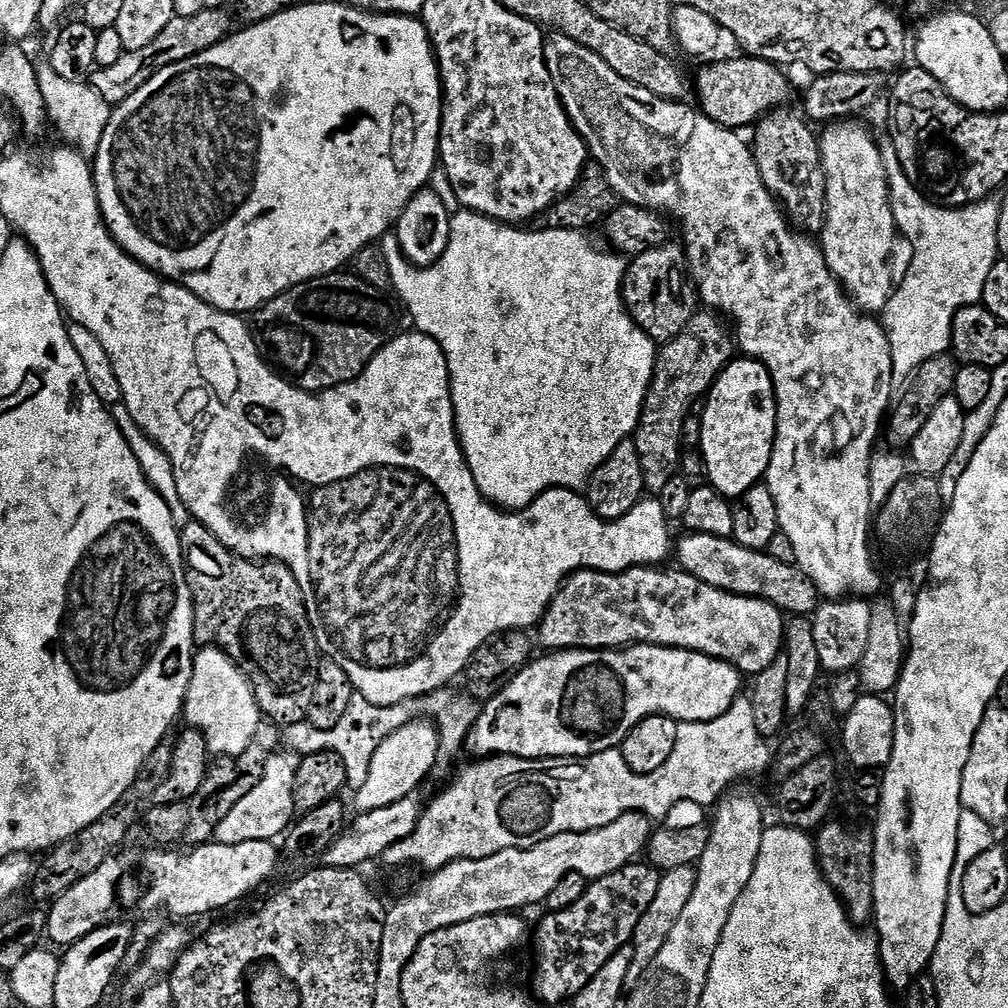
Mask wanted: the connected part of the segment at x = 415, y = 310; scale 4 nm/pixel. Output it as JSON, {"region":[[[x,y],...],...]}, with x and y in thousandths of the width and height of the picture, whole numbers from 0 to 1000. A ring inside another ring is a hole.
{"region":[[[456,208],[453,211],[444,220],[440,251],[426,266],[414,266],[406,262],[389,240],[385,240],[381,246],[381,262],[385,265],[385,274],[402,308],[413,320],[410,321],[412,328],[422,329],[431,335],[440,352],[454,441],[471,484],[483,499],[497,506],[515,506],[529,500],[547,484],[578,485],[597,462],[597,458],[605,454],[607,447],[630,430],[639,402],[639,392],[643,390],[647,378],[653,345],[619,309],[617,285],[621,269],[620,255],[606,248],[594,250],[582,238],[579,230],[543,224],[537,225],[537,230],[519,230],[519,225],[497,222],[473,210]]]}

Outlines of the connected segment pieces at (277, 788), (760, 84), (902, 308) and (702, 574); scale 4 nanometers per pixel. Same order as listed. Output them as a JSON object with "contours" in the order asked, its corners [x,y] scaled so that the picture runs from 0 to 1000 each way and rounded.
{"contours":[[[[282,754],[279,758],[267,757],[252,784],[248,784],[248,788],[244,788],[244,792],[240,792],[240,796],[236,796],[236,800],[232,800],[232,804],[228,804],[228,808],[224,808],[220,815],[216,815],[212,826],[213,836],[232,839],[236,835],[273,834],[281,830],[291,816],[294,806],[290,791],[291,765],[291,755]]],[[[737,58],[738,60],[714,60],[698,67],[690,75],[690,91],[694,94],[693,110],[717,127],[735,129],[764,111],[777,108],[782,99],[782,79],[775,68],[763,60]]],[[[885,169],[880,172],[881,177],[881,200],[885,205],[886,218],[889,221],[892,233],[897,234],[905,241],[905,259],[901,262],[901,267],[897,270],[897,275],[892,275],[891,281],[888,283],[887,289],[875,309],[875,324],[881,333],[881,356],[883,358],[883,373],[889,377],[897,377],[906,372],[910,365],[913,365],[920,357],[927,357],[931,353],[938,352],[941,346],[941,332],[943,330],[944,314],[952,306],[971,303],[975,296],[975,282],[978,280],[979,273],[982,268],[990,261],[990,247],[988,245],[988,228],[989,220],[992,215],[991,205],[983,197],[973,198],[967,202],[959,202],[956,206],[938,206],[932,201],[926,200],[924,197],[918,196],[906,187],[903,180],[897,176],[897,172],[892,169]]],[[[684,529],[669,544],[672,563],[683,571],[730,591],[747,592],[768,600],[776,609],[801,612],[810,603],[810,586],[805,578],[793,570],[787,561],[768,558],[757,547],[744,547],[730,537],[707,530]]]]}

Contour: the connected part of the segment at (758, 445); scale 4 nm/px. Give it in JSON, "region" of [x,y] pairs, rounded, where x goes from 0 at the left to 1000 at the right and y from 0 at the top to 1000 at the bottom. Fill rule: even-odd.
{"region":[[[745,355],[727,356],[701,386],[698,409],[693,410],[695,429],[692,445],[698,455],[701,479],[710,492],[739,492],[759,475],[768,432],[768,409],[764,404],[767,397],[761,367]]]}

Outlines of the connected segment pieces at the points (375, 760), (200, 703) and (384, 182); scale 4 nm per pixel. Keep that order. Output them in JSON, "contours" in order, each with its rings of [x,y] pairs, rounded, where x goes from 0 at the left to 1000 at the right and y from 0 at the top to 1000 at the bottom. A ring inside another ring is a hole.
{"contours":[[[[410,715],[386,728],[365,750],[365,767],[362,770],[360,767],[359,777],[352,783],[354,803],[357,806],[379,804],[379,800],[387,800],[410,789],[435,753],[435,745],[435,727],[428,717]]],[[[207,641],[193,648],[190,652],[190,672],[185,685],[181,714],[188,723],[198,726],[203,734],[205,745],[214,752],[233,752],[239,750],[248,740],[260,717],[260,707],[254,690],[250,687],[250,679],[242,671],[241,665],[226,650],[213,641]]],[[[303,2],[303,3],[302,3],[302,4],[301,4],[301,5],[300,5],[300,6],[296,6],[296,7],[295,7],[295,8],[289,8],[289,9],[288,9],[288,10],[284,10],[284,11],[283,11],[283,12],[281,12],[281,13],[280,13],[280,14],[272,14],[272,18],[264,18],[264,19],[263,19],[263,20],[261,20],[261,21],[260,21],[260,22],[256,22],[256,23],[255,23],[255,24],[248,24],[248,25],[245,25],[245,26],[242,26],[242,27],[239,27],[239,29],[240,29],[240,30],[239,30],[239,32],[237,32],[237,30],[234,30],[234,31],[231,31],[231,32],[230,32],[230,33],[229,33],[229,34],[227,34],[227,35],[225,35],[225,36],[223,36],[223,37],[222,37],[222,40],[221,40],[221,41],[220,41],[220,42],[216,42],[216,43],[215,43],[215,44],[214,44],[214,45],[212,45],[212,46],[211,46],[211,48],[208,48],[208,49],[206,49],[206,50],[204,50],[204,51],[203,51],[203,52],[201,52],[201,53],[200,53],[200,54],[192,54],[192,58],[185,58],[185,62],[173,62],[173,65],[165,65],[165,66],[164,66],[164,67],[157,67],[157,68],[154,68],[154,70],[152,70],[152,71],[151,71],[151,72],[150,72],[150,74],[148,74],[148,75],[147,75],[147,76],[146,76],[146,78],[144,78],[144,80],[143,80],[143,84],[142,84],[142,85],[140,85],[140,87],[138,87],[138,88],[137,88],[137,89],[133,89],[133,93],[129,93],[129,94],[128,94],[128,95],[127,95],[127,96],[125,96],[125,98],[123,98],[123,99],[122,99],[122,100],[121,100],[121,102],[119,102],[119,103],[117,103],[117,104],[114,104],[114,106],[112,106],[112,107],[111,107],[111,115],[110,115],[110,116],[109,116],[109,118],[108,118],[108,123],[107,123],[107,124],[106,124],[106,125],[105,125],[105,127],[104,127],[104,129],[103,129],[103,133],[102,133],[102,135],[100,135],[100,136],[98,136],[98,139],[97,139],[97,143],[99,143],[99,152],[97,152],[97,153],[96,153],[96,155],[95,155],[95,163],[94,163],[94,159],[93,159],[93,162],[92,162],[92,163],[91,163],[91,164],[90,164],[90,169],[91,169],[91,173],[92,173],[92,176],[93,176],[93,184],[94,184],[94,188],[95,188],[95,199],[96,199],[96,201],[97,201],[97,202],[98,202],[98,207],[99,207],[99,212],[100,212],[100,215],[101,215],[101,218],[102,218],[102,221],[103,221],[103,222],[104,222],[104,223],[105,223],[105,225],[106,225],[106,227],[107,227],[107,231],[108,231],[108,233],[110,233],[110,234],[111,234],[111,236],[112,236],[112,237],[113,237],[113,238],[114,238],[114,239],[115,239],[115,241],[117,241],[117,242],[118,242],[118,243],[119,243],[119,245],[121,245],[121,247],[122,247],[122,248],[123,248],[123,249],[124,249],[124,250],[126,250],[126,251],[127,251],[127,253],[129,253],[129,254],[130,254],[130,255],[131,255],[131,256],[132,256],[132,257],[134,257],[134,258],[135,258],[135,259],[136,259],[136,261],[138,261],[138,262],[142,262],[142,263],[143,263],[143,264],[144,264],[144,266],[147,266],[147,267],[148,267],[148,268],[149,268],[149,269],[151,269],[151,270],[154,270],[154,271],[156,271],[156,272],[158,272],[158,273],[159,273],[159,274],[160,274],[160,275],[162,275],[162,277],[163,277],[163,278],[164,278],[164,279],[167,279],[167,280],[170,280],[170,281],[172,281],[172,282],[178,282],[178,283],[179,283],[179,284],[180,284],[180,285],[182,285],[182,286],[183,286],[183,287],[185,287],[185,289],[188,289],[188,290],[190,290],[190,291],[191,291],[191,292],[192,292],[192,293],[194,293],[194,294],[195,294],[195,296],[196,296],[196,297],[198,297],[198,298],[201,298],[201,299],[202,299],[202,300],[203,300],[203,301],[205,301],[205,302],[207,302],[207,304],[209,304],[209,305],[210,305],[210,306],[215,306],[215,307],[216,307],[216,309],[218,309],[218,310],[229,310],[229,311],[231,311],[231,312],[243,312],[243,311],[242,311],[242,310],[250,310],[250,309],[252,309],[252,308],[253,308],[253,306],[258,306],[258,305],[260,305],[260,304],[261,304],[261,302],[266,302],[266,301],[267,301],[267,302],[266,302],[266,303],[269,303],[269,302],[270,302],[270,301],[271,301],[271,299],[270,299],[270,300],[269,300],[269,298],[270,298],[270,297],[272,297],[272,296],[273,296],[273,294],[278,294],[278,293],[280,293],[280,292],[281,292],[281,290],[282,290],[282,293],[283,293],[283,292],[286,292],[286,291],[289,291],[289,288],[290,288],[290,286],[291,286],[291,284],[293,284],[293,283],[294,283],[294,282],[303,282],[303,281],[304,281],[304,280],[305,280],[305,279],[306,279],[306,278],[314,278],[314,277],[315,277],[315,275],[317,275],[317,274],[328,274],[328,273],[329,273],[329,271],[330,271],[330,270],[335,270],[335,269],[338,269],[338,267],[340,267],[340,266],[341,266],[341,265],[342,265],[342,263],[341,263],[341,261],[343,261],[343,260],[344,260],[344,258],[349,258],[349,257],[351,257],[351,256],[352,256],[352,254],[353,254],[353,253],[355,253],[355,252],[356,252],[356,250],[357,250],[357,249],[359,249],[359,248],[360,248],[360,246],[361,246],[361,245],[363,245],[363,244],[364,244],[364,242],[369,242],[369,241],[371,241],[371,240],[372,240],[372,238],[373,238],[373,237],[375,237],[375,236],[376,236],[376,234],[377,234],[377,233],[379,233],[379,232],[380,232],[380,230],[381,230],[381,229],[383,229],[383,228],[384,228],[384,226],[385,226],[385,229],[386,229],[386,227],[388,227],[388,226],[389,226],[389,225],[390,225],[390,222],[391,222],[391,219],[392,219],[392,217],[393,217],[393,215],[394,215],[394,214],[396,214],[396,213],[397,213],[397,210],[398,210],[398,209],[399,209],[399,208],[400,208],[400,206],[401,206],[401,205],[402,205],[402,203],[404,203],[404,202],[405,202],[405,200],[406,200],[406,198],[407,198],[407,196],[408,196],[408,195],[409,195],[409,193],[411,193],[411,192],[412,192],[412,190],[415,190],[415,189],[418,189],[418,188],[420,188],[420,187],[421,187],[421,186],[422,186],[422,184],[424,184],[424,183],[421,183],[421,182],[423,182],[423,181],[424,181],[424,179],[425,179],[425,178],[427,178],[427,177],[428,177],[428,175],[429,175],[429,170],[431,170],[431,169],[432,169],[432,167],[433,167],[433,170],[434,170],[434,167],[435,167],[435,152],[436,152],[436,149],[437,149],[437,134],[436,134],[436,127],[437,127],[437,113],[438,113],[438,110],[438,110],[438,93],[438,93],[438,89],[438,89],[438,84],[438,84],[438,81],[437,81],[437,79],[436,79],[436,68],[435,68],[435,64],[434,64],[434,62],[433,62],[433,58],[432,58],[432,55],[431,55],[431,53],[430,53],[430,50],[429,50],[429,48],[428,48],[428,44],[427,44],[427,43],[426,43],[426,41],[425,41],[425,39],[424,39],[424,32],[423,32],[423,31],[422,31],[422,29],[421,29],[421,27],[420,27],[420,25],[419,25],[419,24],[418,24],[418,21],[417,21],[417,20],[416,20],[416,19],[413,19],[413,18],[410,18],[410,17],[407,17],[407,16],[395,16],[395,15],[392,15],[392,14],[374,14],[374,13],[371,13],[371,12],[358,12],[358,11],[357,11],[357,9],[355,9],[355,8],[347,8],[347,7],[345,7],[345,5],[344,5],[344,3],[341,3],[341,2],[337,2],[337,4],[310,4],[310,2]]]]}

